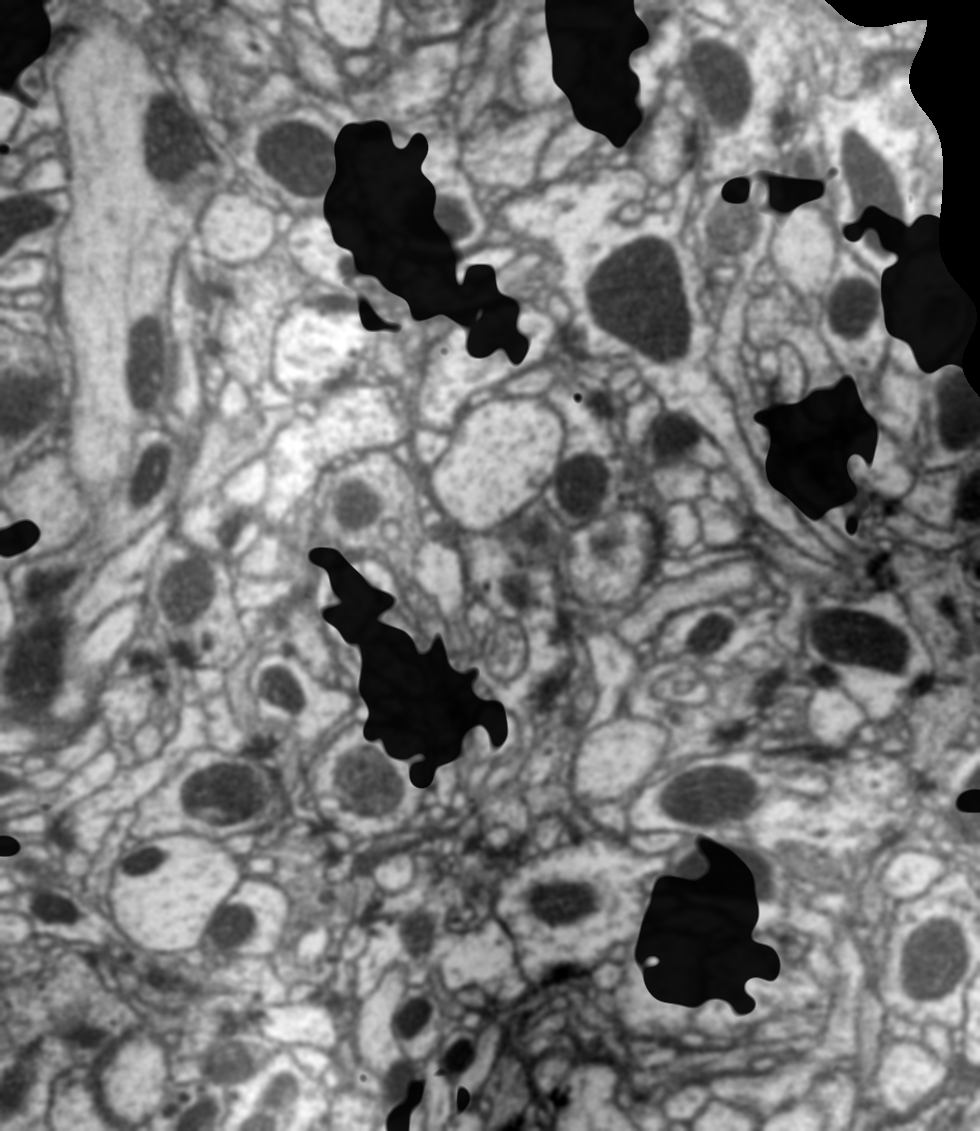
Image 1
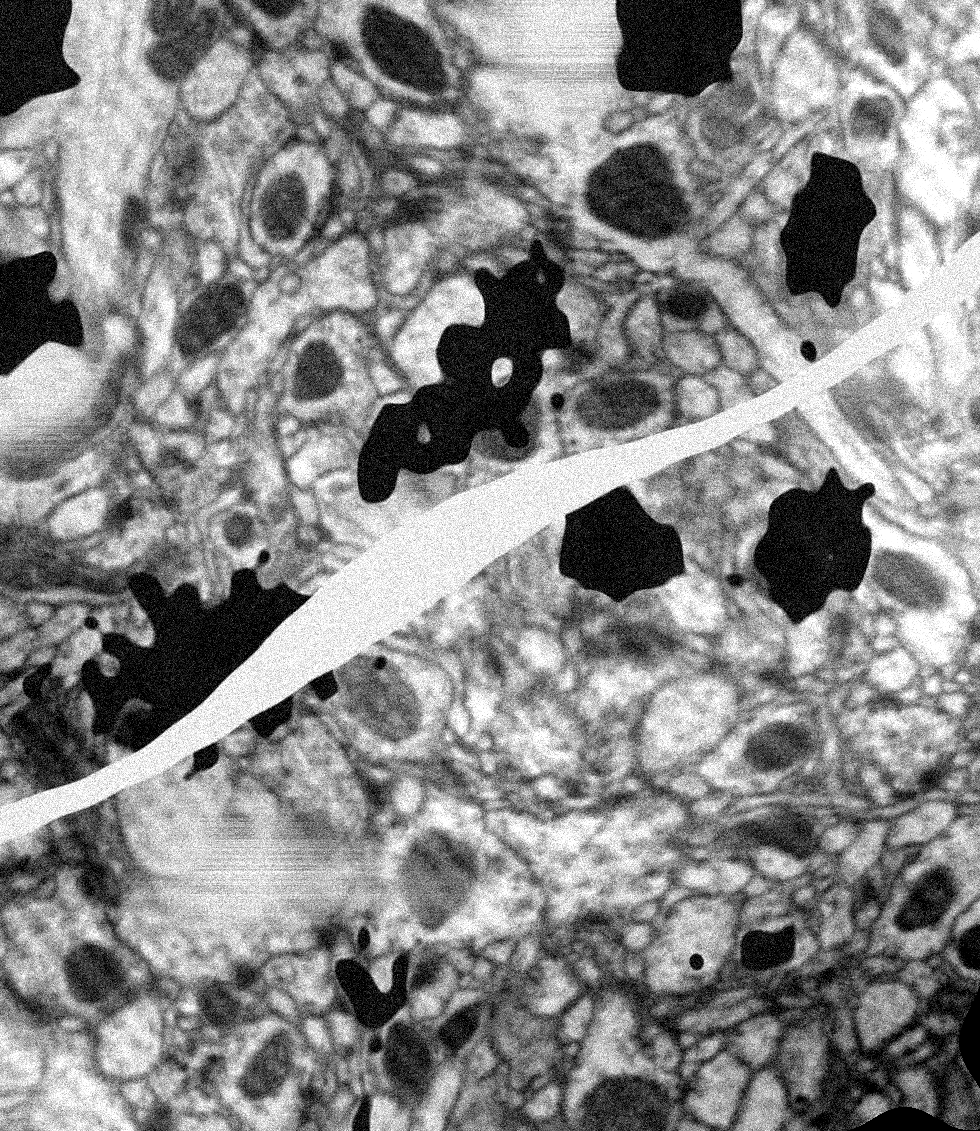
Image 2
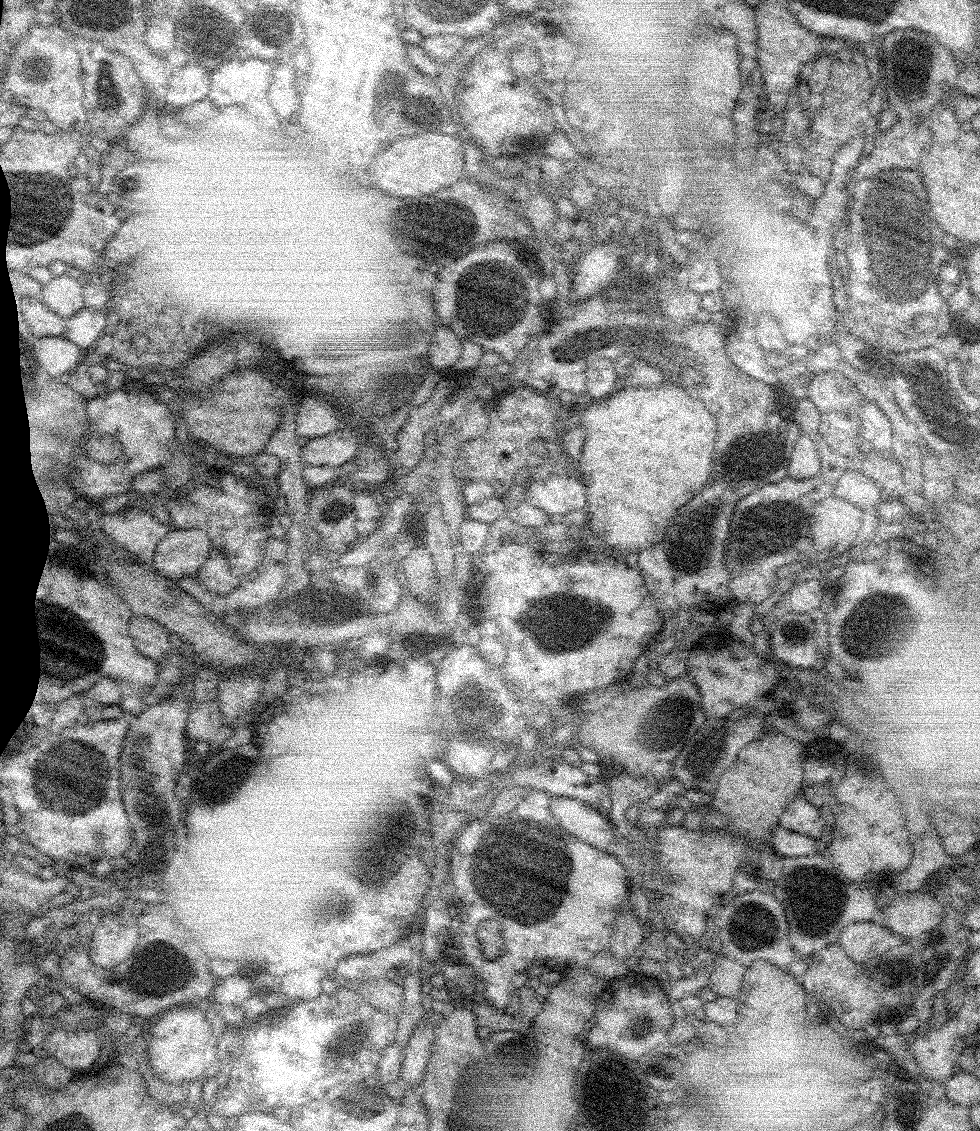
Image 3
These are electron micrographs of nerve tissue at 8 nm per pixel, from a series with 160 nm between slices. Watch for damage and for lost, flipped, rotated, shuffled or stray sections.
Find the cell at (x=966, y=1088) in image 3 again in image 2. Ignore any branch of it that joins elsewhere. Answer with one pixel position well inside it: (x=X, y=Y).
(x=916, y=973)

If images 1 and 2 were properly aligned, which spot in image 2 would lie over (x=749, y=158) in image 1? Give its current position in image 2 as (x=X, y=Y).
(x=748, y=32)

